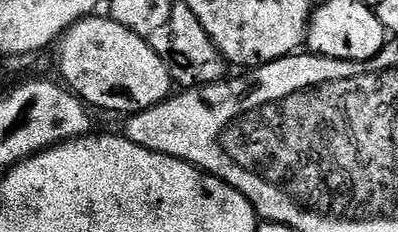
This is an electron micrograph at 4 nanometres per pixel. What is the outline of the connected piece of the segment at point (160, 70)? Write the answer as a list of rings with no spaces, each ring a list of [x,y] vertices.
[[[87,17],[79,23],[73,23],[70,30],[57,40],[61,82],[91,108],[123,111],[126,117],[144,109],[152,109],[169,99],[172,80],[157,53],[140,37],[136,37],[136,33],[124,29],[124,25],[116,20],[98,18]]]

